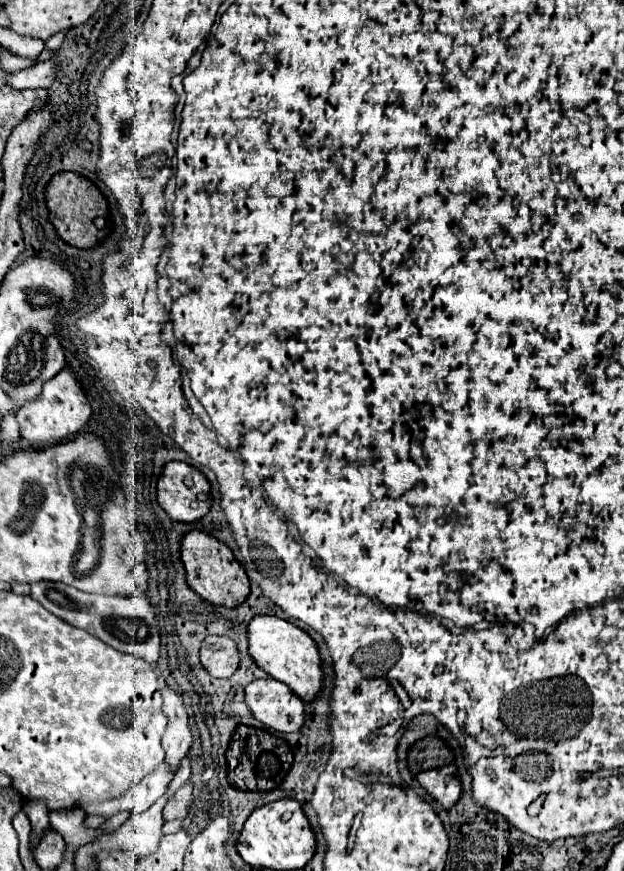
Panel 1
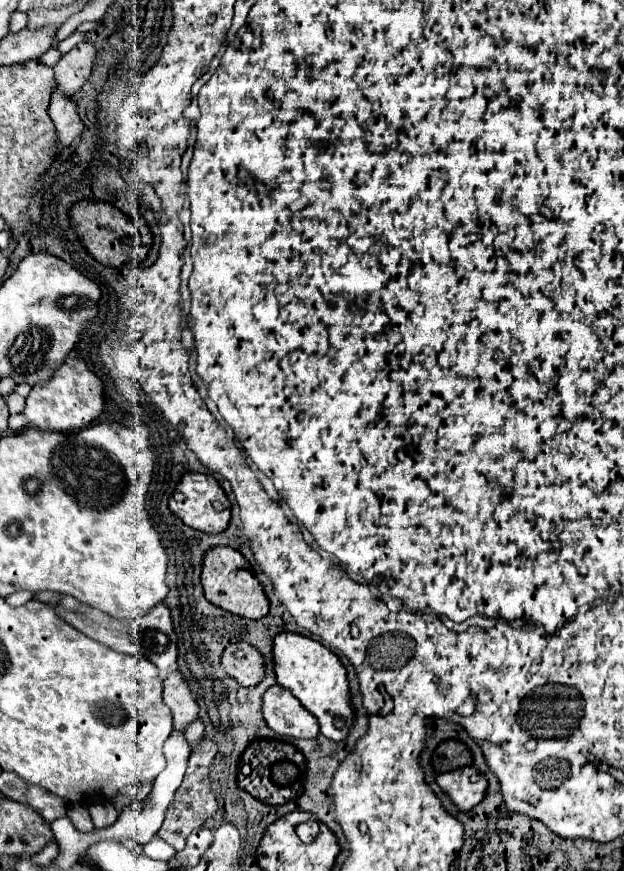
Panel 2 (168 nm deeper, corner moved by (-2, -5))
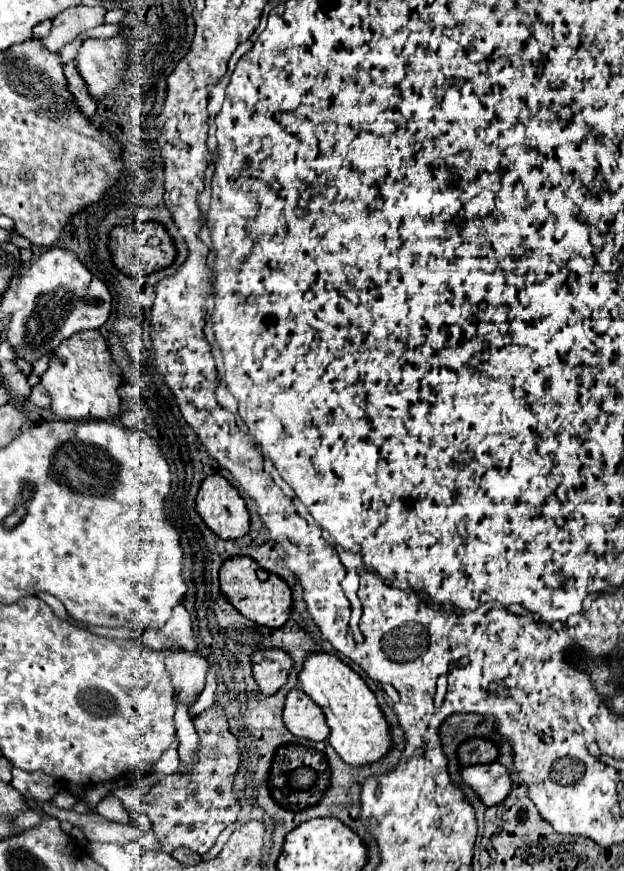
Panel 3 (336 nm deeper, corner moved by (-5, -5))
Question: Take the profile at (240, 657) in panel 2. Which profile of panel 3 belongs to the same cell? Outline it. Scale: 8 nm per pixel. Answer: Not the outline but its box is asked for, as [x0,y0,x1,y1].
[252,648,294,696]

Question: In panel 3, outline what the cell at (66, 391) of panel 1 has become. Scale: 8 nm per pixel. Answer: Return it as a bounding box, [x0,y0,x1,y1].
[40,330,122,420]

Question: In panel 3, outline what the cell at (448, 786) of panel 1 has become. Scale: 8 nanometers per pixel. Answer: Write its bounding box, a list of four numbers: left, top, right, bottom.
[462,762,512,806]

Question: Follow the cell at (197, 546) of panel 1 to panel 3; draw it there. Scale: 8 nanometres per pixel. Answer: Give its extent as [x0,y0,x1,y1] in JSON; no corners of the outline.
[220,556,292,628]

